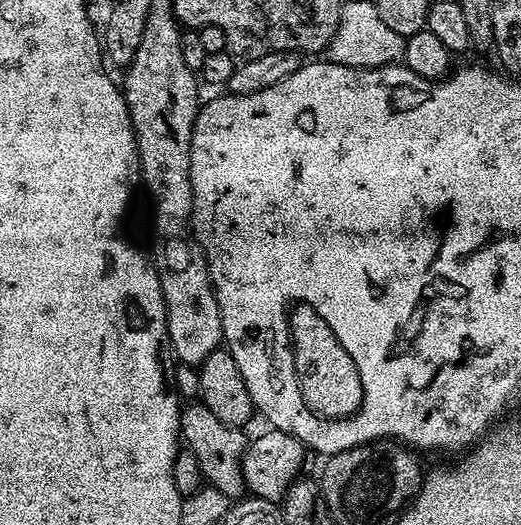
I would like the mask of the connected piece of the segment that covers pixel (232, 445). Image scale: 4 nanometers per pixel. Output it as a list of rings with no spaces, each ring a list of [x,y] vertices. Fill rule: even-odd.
[[[188,402],[183,405],[180,414],[180,434],[187,451],[198,458],[198,466],[209,485],[220,490],[232,502],[236,502],[240,495],[245,495],[242,463],[246,456],[244,428],[235,428],[222,422],[222,418],[214,418],[214,414],[210,414],[210,410],[202,402]]]

